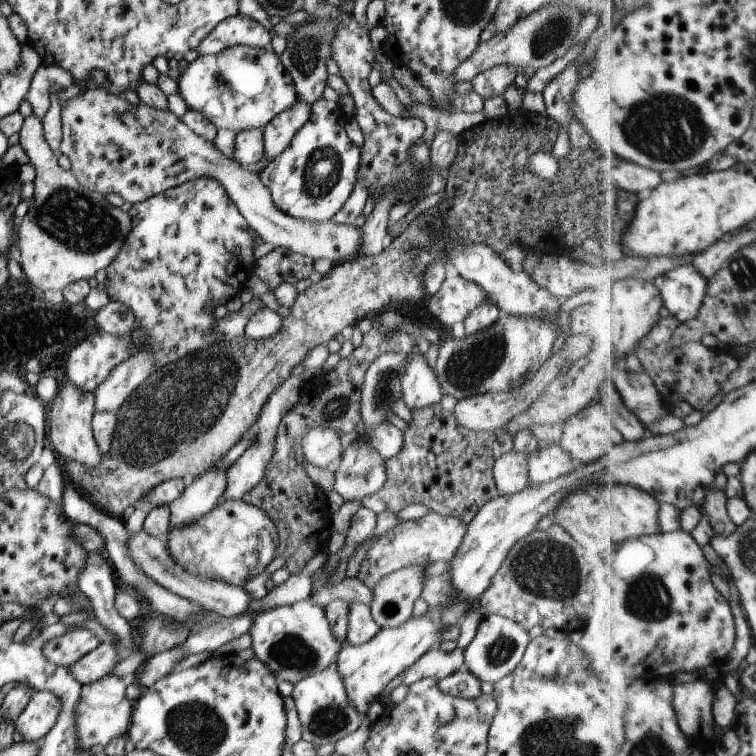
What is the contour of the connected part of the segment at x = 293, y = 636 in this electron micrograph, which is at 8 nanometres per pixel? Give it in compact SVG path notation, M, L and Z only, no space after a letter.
M312 600L275 607L258 613L250 628L256 658L268 666L275 678L294 684L336 662L341 644L333 638L325 610Z

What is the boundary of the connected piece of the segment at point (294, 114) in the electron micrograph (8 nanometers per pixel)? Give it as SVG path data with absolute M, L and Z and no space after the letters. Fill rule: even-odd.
M304 100L297 102L285 112L278 114L274 120L262 128L265 156L269 162L279 156L290 145L296 132L310 120L312 105Z

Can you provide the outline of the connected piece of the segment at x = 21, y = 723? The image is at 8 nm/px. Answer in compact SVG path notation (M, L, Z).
M35 692L26 709L22 710L15 721L15 730L26 741L45 739L54 727L60 710L59 699L50 692Z

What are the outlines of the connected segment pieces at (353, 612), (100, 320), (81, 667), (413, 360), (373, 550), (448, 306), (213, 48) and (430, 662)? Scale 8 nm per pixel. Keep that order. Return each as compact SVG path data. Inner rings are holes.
M348 601L348 629L345 641L359 646L368 643L381 629L374 621L371 609L361 601Z
M119 301L107 303L94 317L101 332L109 336L128 335L137 326L134 312Z
M108 642L101 643L93 652L80 658L67 670L82 686L90 685L110 676L119 660L116 648Z
M417 347L409 354L409 361L401 374L401 394L411 410L440 403L444 396L434 370Z
M428 512L426 516L398 524L368 548L366 558L360 564L357 579L372 589L383 577L402 568L428 563L448 563L461 546L467 526L458 518Z
M456 274L444 280L439 290L430 298L427 308L444 326L452 327L455 322L464 321L485 299L488 296L478 284Z
M237 15L220 22L196 50L200 56L217 54L235 45L264 49L271 45L271 41L271 32L260 22L248 16Z
M433 648L402 674L402 685L410 687L424 678L434 678L439 682L464 669L464 665L463 650L456 648L446 653Z

